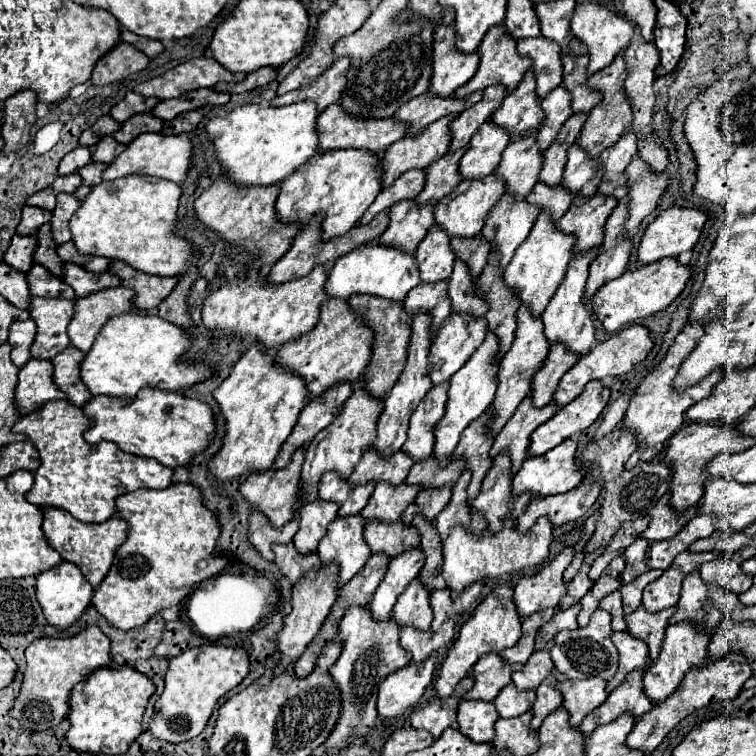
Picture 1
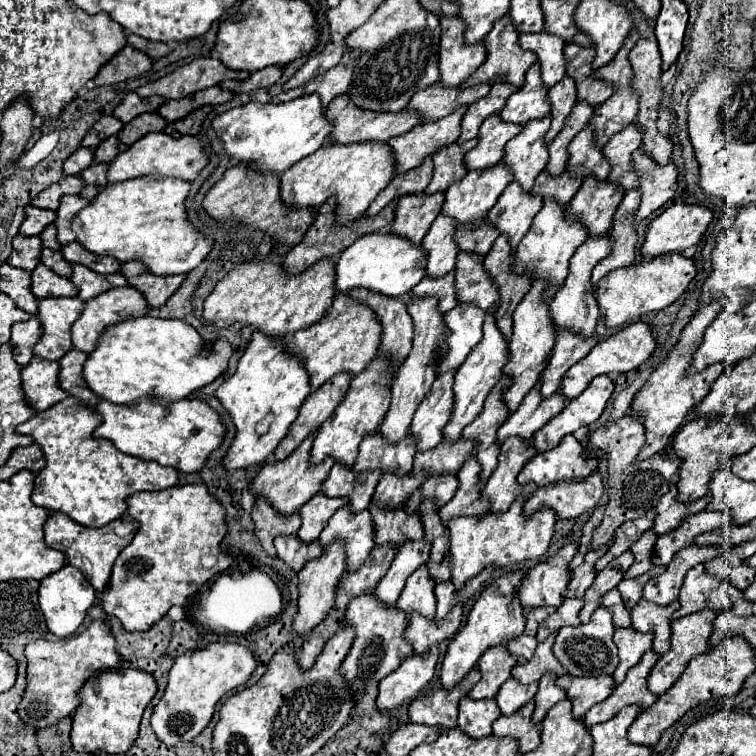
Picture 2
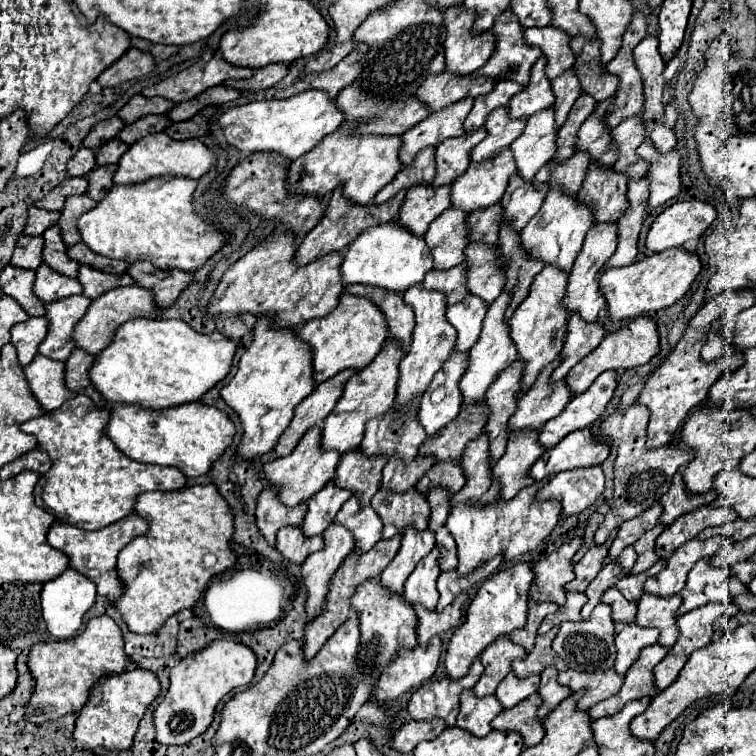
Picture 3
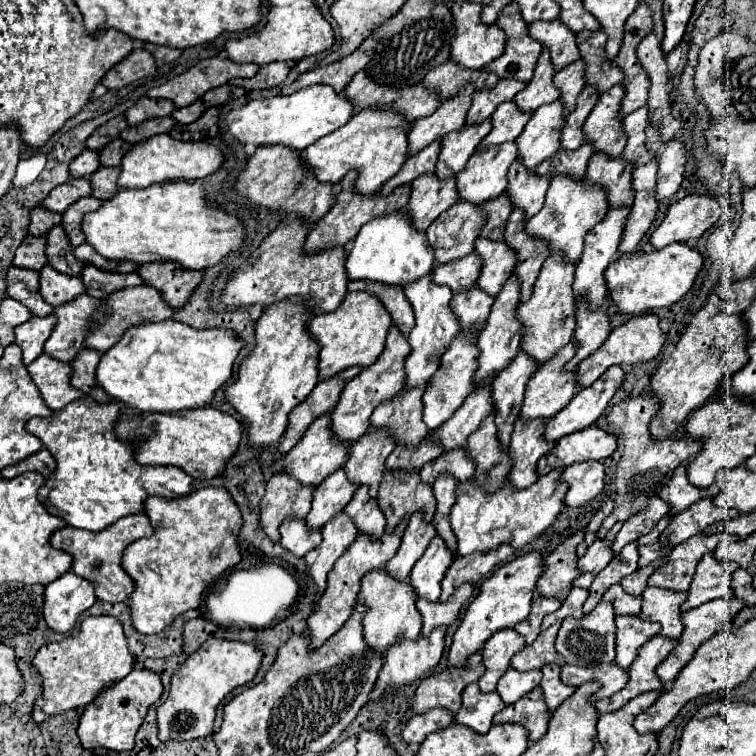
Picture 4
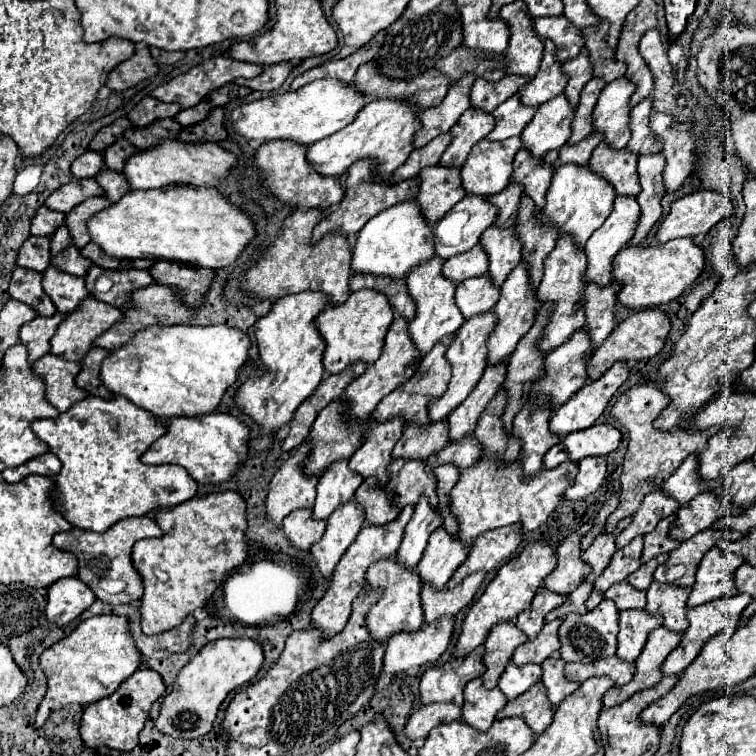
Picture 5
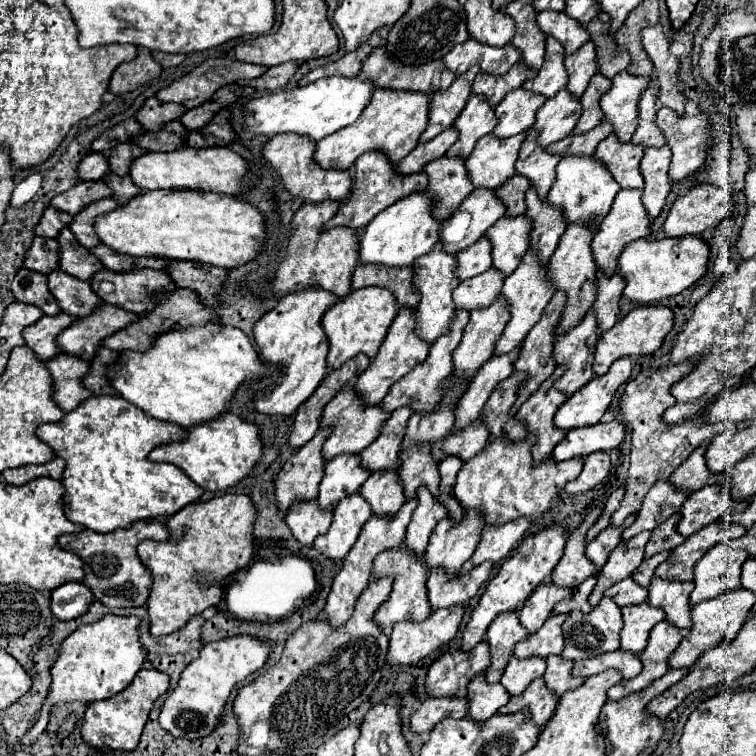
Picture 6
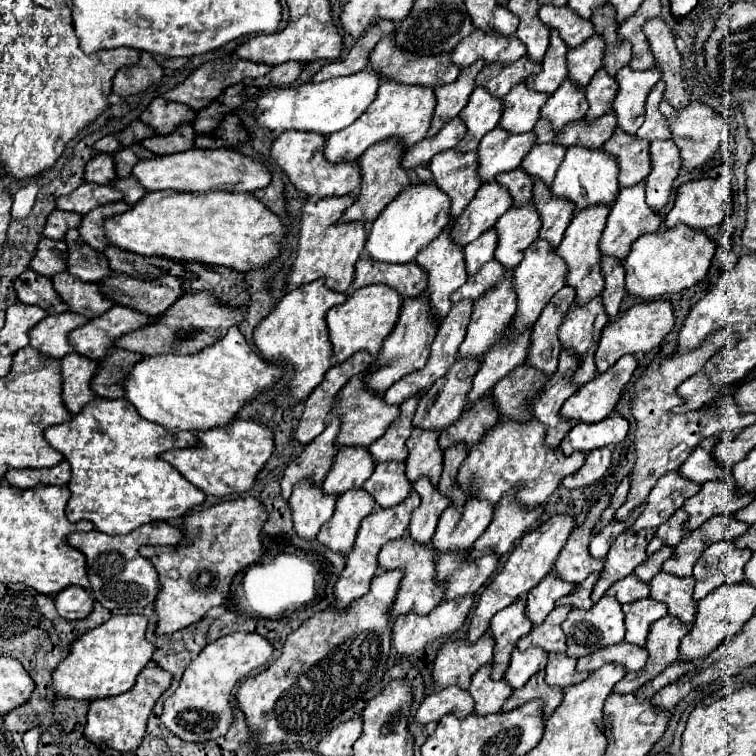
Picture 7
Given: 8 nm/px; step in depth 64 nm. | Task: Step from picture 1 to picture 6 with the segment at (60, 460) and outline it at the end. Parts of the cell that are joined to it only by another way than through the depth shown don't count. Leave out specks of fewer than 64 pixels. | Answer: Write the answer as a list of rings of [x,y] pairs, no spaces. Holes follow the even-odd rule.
[[[90,396],[84,400],[80,410],[68,412],[60,422],[50,422],[38,426],[38,438],[46,442],[56,456],[66,460],[64,470],[64,514],[70,522],[82,524],[94,532],[114,532],[118,528],[128,528],[140,520],[148,518],[162,518],[180,512],[184,506],[194,504],[200,500],[204,490],[190,482],[190,478],[178,468],[170,464],[158,464],[148,460],[148,454],[170,442],[182,442],[186,430],[176,424],[156,422],[156,418],[148,418],[140,408],[132,406],[124,398],[104,398],[104,396]]]

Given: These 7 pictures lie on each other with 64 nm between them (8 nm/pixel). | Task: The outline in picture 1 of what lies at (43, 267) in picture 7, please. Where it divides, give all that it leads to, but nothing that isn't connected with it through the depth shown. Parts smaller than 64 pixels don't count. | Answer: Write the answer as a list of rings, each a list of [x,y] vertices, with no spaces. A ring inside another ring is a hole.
[[[14,236],[12,244],[4,256],[4,262],[20,272],[28,272],[34,264],[34,250],[36,250],[38,238],[36,236]]]

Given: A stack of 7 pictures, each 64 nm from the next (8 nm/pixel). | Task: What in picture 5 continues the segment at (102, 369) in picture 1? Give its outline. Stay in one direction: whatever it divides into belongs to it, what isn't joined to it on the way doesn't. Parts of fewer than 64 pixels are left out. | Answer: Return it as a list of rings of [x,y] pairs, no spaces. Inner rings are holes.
[[[214,324],[214,326],[150,326],[134,334],[134,338],[120,350],[110,352],[104,360],[104,386],[120,396],[126,396],[136,406],[152,412],[158,418],[176,416],[204,416],[216,412],[224,392],[238,380],[240,368],[248,362],[250,338],[238,328]]]

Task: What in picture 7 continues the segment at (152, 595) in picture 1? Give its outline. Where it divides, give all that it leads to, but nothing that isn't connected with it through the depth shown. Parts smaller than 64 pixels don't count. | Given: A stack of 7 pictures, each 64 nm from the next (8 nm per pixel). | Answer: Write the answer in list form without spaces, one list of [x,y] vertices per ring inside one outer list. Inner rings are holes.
[[[252,496],[222,502],[212,508],[186,514],[184,542],[180,546],[148,546],[140,550],[144,558],[154,562],[162,582],[162,590],[156,598],[158,636],[182,630],[202,620],[210,608],[222,606],[226,602],[232,578],[244,568],[258,562],[258,558],[262,556],[260,530],[266,524],[266,518],[266,506]],[[200,572],[212,574],[212,582],[208,586],[202,586],[198,582]]]

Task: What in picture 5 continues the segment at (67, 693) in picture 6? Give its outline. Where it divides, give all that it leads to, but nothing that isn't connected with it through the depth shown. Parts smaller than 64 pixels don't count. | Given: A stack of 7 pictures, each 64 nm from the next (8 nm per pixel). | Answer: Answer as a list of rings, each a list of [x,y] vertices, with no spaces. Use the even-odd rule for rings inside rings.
[[[96,616],[80,622],[80,626],[56,642],[42,654],[42,670],[48,674],[48,692],[38,708],[34,728],[42,728],[46,718],[72,702],[88,706],[100,698],[106,698],[118,690],[140,666],[142,654],[138,652],[130,634],[128,618],[122,616]]]

